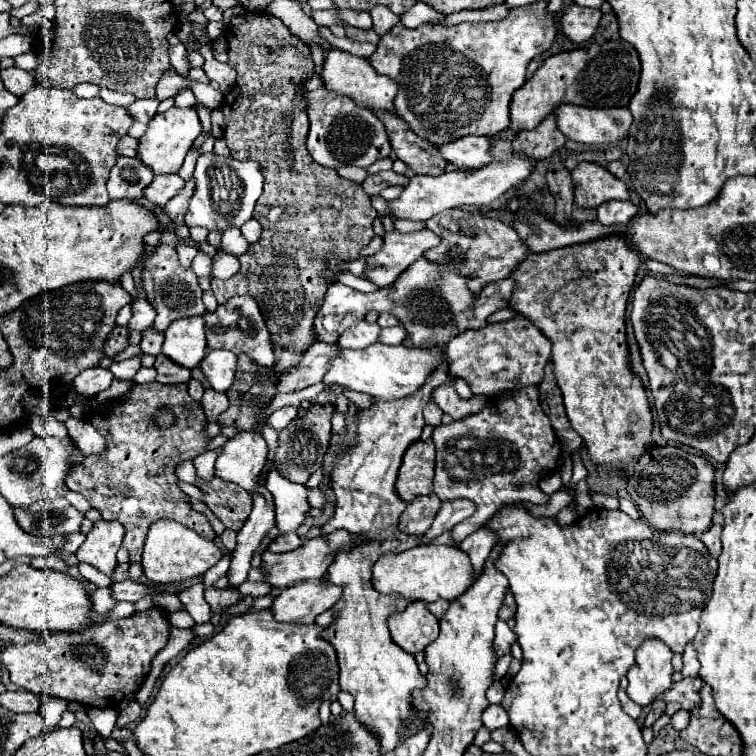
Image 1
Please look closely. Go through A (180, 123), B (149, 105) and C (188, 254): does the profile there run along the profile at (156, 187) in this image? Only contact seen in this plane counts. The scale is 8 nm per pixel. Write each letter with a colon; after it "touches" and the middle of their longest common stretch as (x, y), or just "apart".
A: touches (167, 173)
B: apart
C: apart

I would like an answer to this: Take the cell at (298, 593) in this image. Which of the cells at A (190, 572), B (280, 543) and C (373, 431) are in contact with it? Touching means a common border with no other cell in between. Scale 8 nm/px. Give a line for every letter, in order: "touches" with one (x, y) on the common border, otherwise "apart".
A: apart
B: apart
C: touches (336, 585)

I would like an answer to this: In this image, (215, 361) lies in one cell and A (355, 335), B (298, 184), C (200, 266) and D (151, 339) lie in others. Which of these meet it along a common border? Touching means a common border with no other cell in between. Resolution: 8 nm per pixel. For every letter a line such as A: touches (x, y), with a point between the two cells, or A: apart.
A: apart
B: touches (235, 374)
C: apart
D: apart

